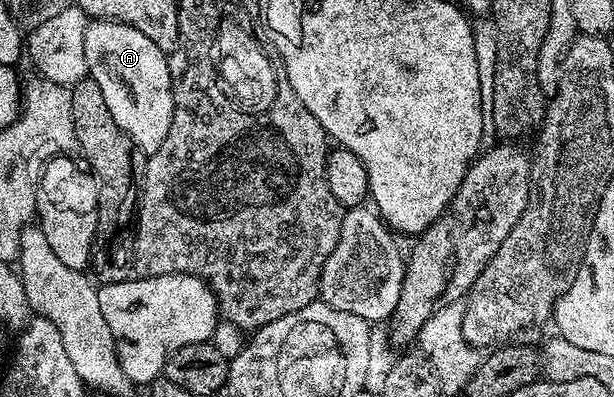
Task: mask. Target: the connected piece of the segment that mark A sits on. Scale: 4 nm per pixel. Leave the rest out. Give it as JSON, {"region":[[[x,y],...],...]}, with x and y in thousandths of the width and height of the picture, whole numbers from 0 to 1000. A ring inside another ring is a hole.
{"region":[[[150,48],[140,68],[140,169],[143,194],[160,209],[160,229],[166,229],[166,249],[173,249],[186,310],[212,340],[230,388],[254,385],[280,307],[274,136],[251,118],[251,108],[218,68],[195,53]]]}

